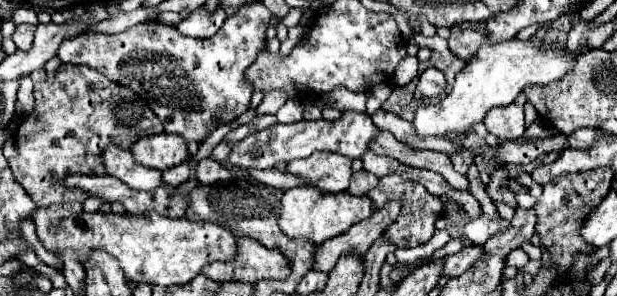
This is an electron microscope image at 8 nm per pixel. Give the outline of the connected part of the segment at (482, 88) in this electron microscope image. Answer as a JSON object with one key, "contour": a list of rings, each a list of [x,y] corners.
{"contour":[[[506,40],[500,44],[488,44],[478,50],[478,56],[466,62],[466,66],[456,74],[456,82],[450,94],[442,96],[438,104],[418,106],[412,128],[418,138],[438,136],[448,138],[448,134],[470,134],[474,122],[482,122],[488,110],[496,106],[508,106],[516,100],[516,96],[530,84],[546,84],[562,78],[574,66],[576,54],[566,54],[562,46],[556,42],[544,44],[542,48],[534,48],[524,40]]]}

